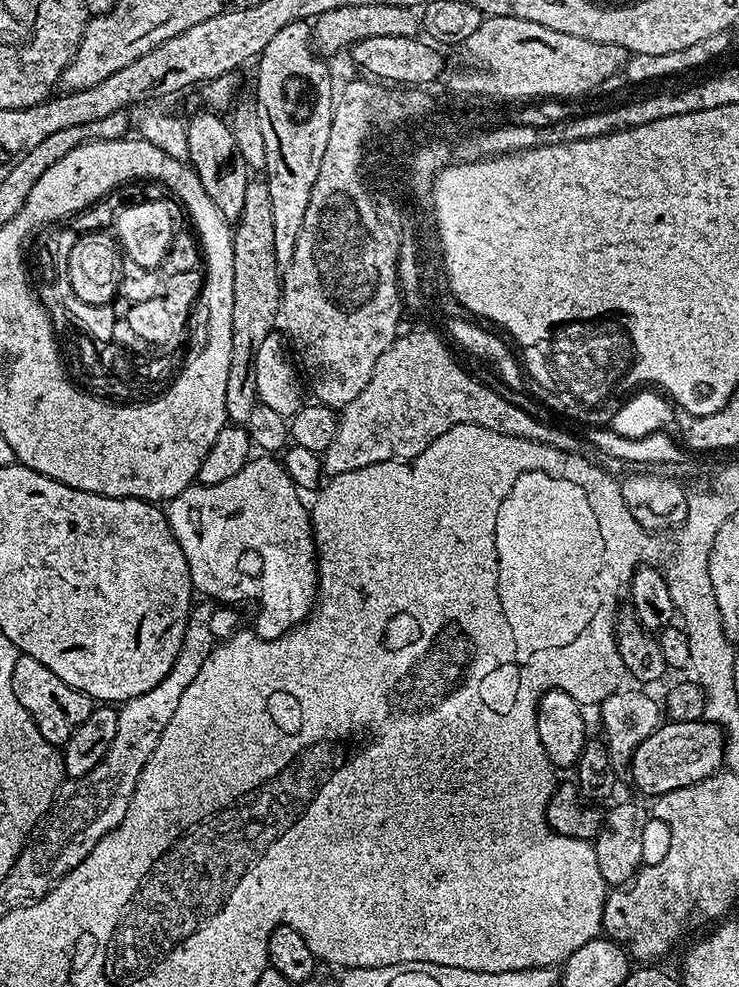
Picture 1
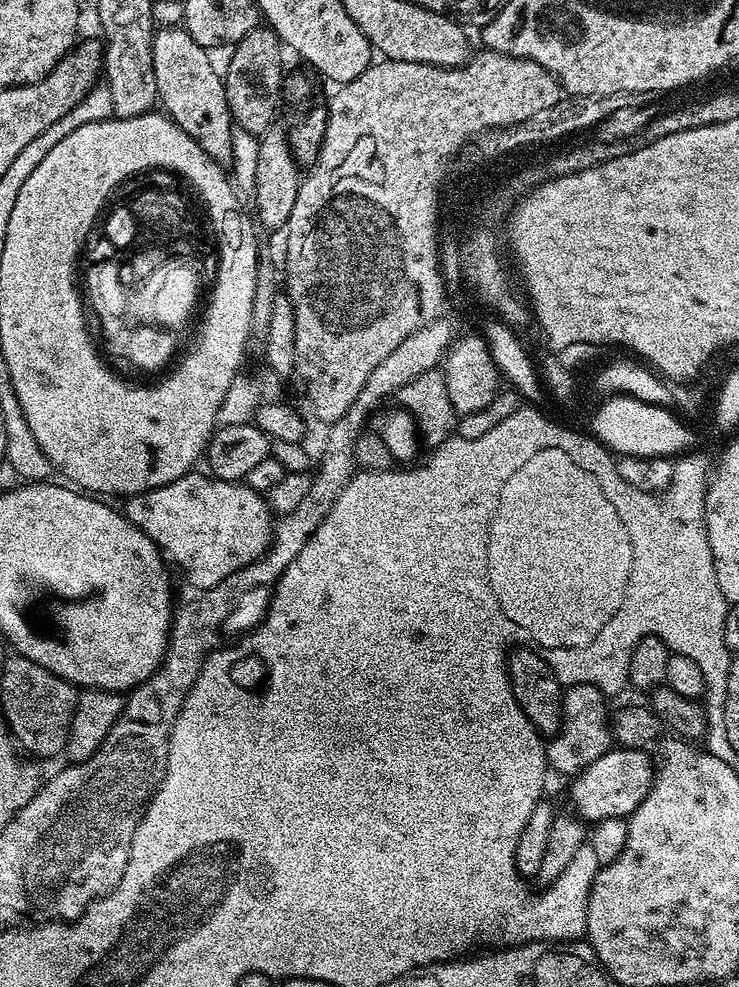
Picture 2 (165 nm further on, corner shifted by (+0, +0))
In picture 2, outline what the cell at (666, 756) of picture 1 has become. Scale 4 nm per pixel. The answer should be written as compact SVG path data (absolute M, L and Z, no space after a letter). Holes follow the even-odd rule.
M613 747L602 758L588 765L575 777L572 784L572 804L581 820L595 822L632 815L632 811L643 802L646 794L652 789L652 781L656 779L654 760L642 748Z

